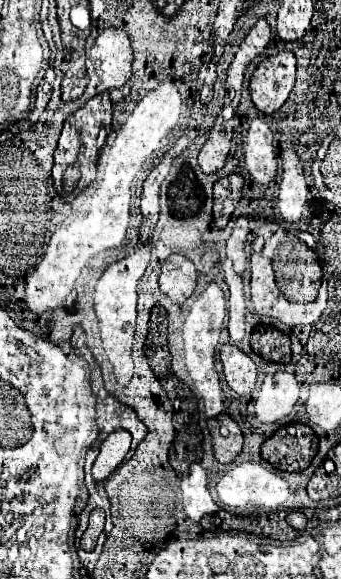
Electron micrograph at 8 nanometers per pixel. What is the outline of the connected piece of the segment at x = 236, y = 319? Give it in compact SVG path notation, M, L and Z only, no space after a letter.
M223 264L225 282L229 286L229 322L227 330L233 342L241 342L245 336L245 290L243 280L231 268L231 264Z

